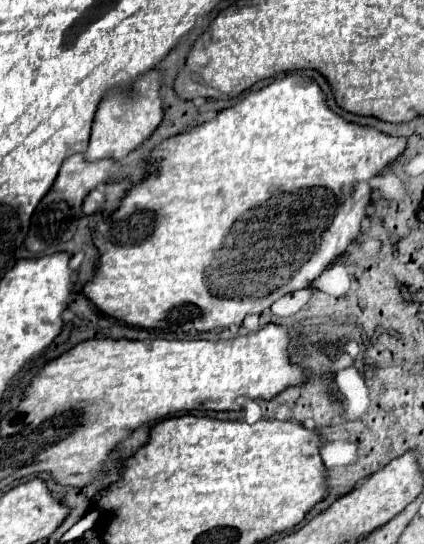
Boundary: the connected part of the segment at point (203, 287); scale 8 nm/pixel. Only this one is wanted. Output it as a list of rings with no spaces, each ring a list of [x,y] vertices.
[[[287,74],[283,78],[275,78],[271,84],[263,86],[261,90],[247,94],[235,106],[221,110],[215,120],[205,122],[191,132],[183,132],[169,140],[163,140],[153,150],[151,154],[153,168],[149,176],[127,192],[121,206],[109,220],[101,220],[97,224],[93,242],[99,248],[101,258],[93,280],[85,284],[83,292],[97,306],[97,310],[137,328],[161,328],[171,332],[189,332],[189,330],[209,332],[215,328],[229,328],[233,324],[241,326],[247,314],[263,314],[281,296],[311,286],[311,282],[319,278],[323,270],[327,270],[333,262],[337,262],[345,254],[347,246],[353,240],[357,240],[361,232],[361,222],[367,216],[367,206],[371,206],[373,190],[369,186],[369,180],[381,174],[387,166],[391,166],[405,152],[405,146],[407,138],[389,136],[385,132],[379,132],[377,128],[353,124],[335,114],[327,104],[325,92],[311,76],[303,78],[301,74]]]

